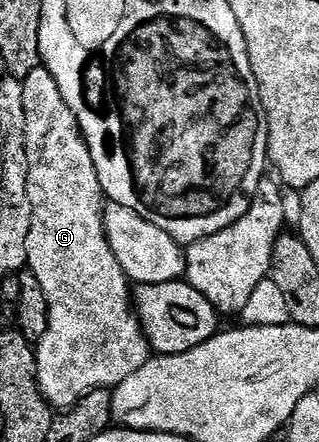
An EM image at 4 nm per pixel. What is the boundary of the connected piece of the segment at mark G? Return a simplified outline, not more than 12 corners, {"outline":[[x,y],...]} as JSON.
{"outline":[[57,78],[22,80],[27,268],[55,410],[153,353]]}

